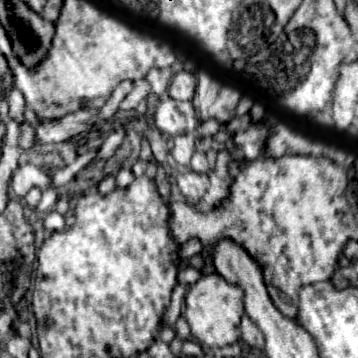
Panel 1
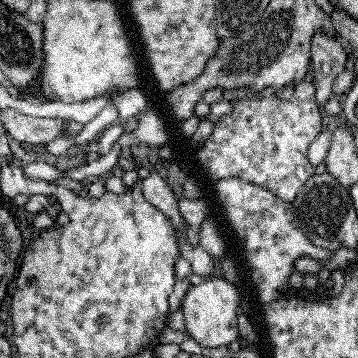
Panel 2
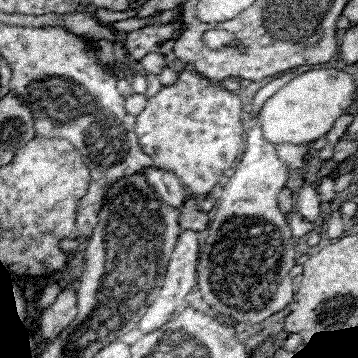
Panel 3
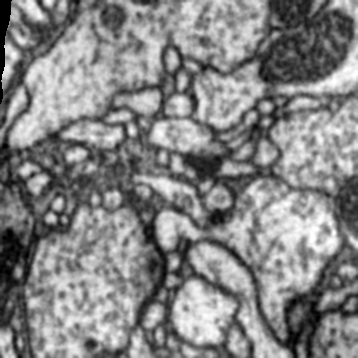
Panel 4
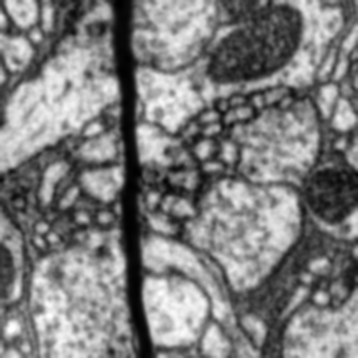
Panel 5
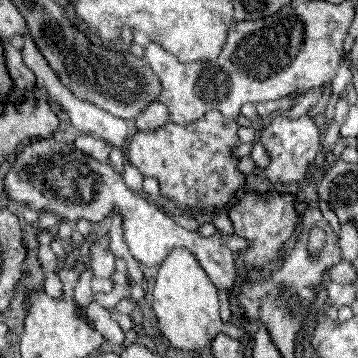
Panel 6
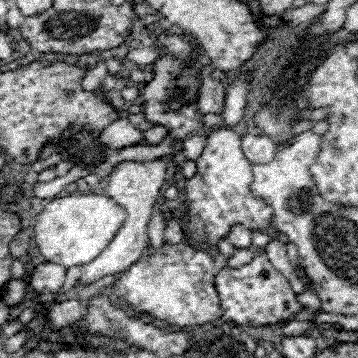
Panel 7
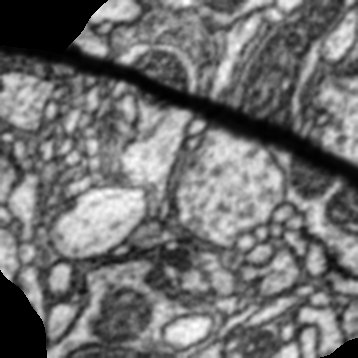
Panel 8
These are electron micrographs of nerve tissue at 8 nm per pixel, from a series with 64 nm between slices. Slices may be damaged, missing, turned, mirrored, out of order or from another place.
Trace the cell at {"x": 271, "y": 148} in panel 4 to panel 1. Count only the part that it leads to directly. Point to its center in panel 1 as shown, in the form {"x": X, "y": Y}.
{"x": 252, "y": 143}

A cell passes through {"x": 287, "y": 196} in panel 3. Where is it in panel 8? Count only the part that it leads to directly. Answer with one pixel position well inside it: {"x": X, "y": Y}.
{"x": 125, "y": 108}

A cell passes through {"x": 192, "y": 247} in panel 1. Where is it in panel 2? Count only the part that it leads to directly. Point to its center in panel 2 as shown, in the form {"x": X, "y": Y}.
{"x": 194, "y": 211}

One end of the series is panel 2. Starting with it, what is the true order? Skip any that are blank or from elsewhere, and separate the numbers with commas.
2, 1, 4, 5, 7, 6, 8, 3

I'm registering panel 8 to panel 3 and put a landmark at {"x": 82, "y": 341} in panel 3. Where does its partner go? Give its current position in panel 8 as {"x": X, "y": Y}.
{"x": 316, "y": 16}

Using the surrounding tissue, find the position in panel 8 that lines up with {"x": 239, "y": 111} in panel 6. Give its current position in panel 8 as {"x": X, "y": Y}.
{"x": 294, "y": 206}

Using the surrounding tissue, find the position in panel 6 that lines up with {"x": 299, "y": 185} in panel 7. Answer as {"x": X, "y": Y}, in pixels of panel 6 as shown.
{"x": 195, "y": 80}

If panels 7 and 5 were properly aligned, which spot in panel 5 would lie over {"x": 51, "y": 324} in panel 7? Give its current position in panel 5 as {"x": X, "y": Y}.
{"x": 260, "y": 354}

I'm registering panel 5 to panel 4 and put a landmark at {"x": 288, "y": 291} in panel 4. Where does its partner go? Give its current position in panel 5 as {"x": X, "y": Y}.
{"x": 258, "y": 287}

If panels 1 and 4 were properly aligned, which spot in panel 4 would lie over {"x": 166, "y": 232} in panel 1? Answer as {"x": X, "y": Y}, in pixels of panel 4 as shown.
{"x": 156, "y": 240}

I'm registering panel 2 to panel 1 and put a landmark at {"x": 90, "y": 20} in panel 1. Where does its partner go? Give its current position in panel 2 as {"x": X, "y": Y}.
{"x": 74, "y": 31}

